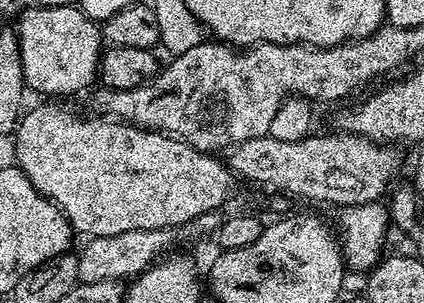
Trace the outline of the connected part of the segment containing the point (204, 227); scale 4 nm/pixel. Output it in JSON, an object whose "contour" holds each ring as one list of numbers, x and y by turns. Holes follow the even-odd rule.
{"contour":[[213,212,203,214,194,219,193,222,183,222,181,226,163,226,162,228,150,228,149,230,135,230,134,232,118,232,114,236,89,237,88,242,81,250,78,250,80,259,79,281,101,282,102,280,131,279,139,276,153,265,161,256,167,255,171,246,179,242,192,242,196,234,215,235,220,229,222,218,219,213],[162,254,162,255,159,255],[132,274,132,275,131,275]]}

